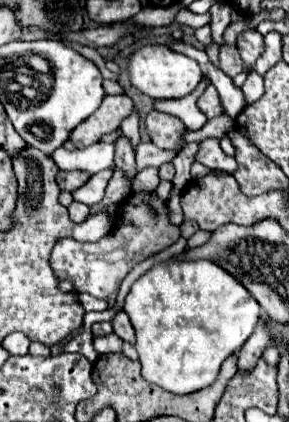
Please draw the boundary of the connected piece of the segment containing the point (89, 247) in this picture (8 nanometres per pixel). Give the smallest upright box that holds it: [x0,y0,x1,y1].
[50,192,180,298]

